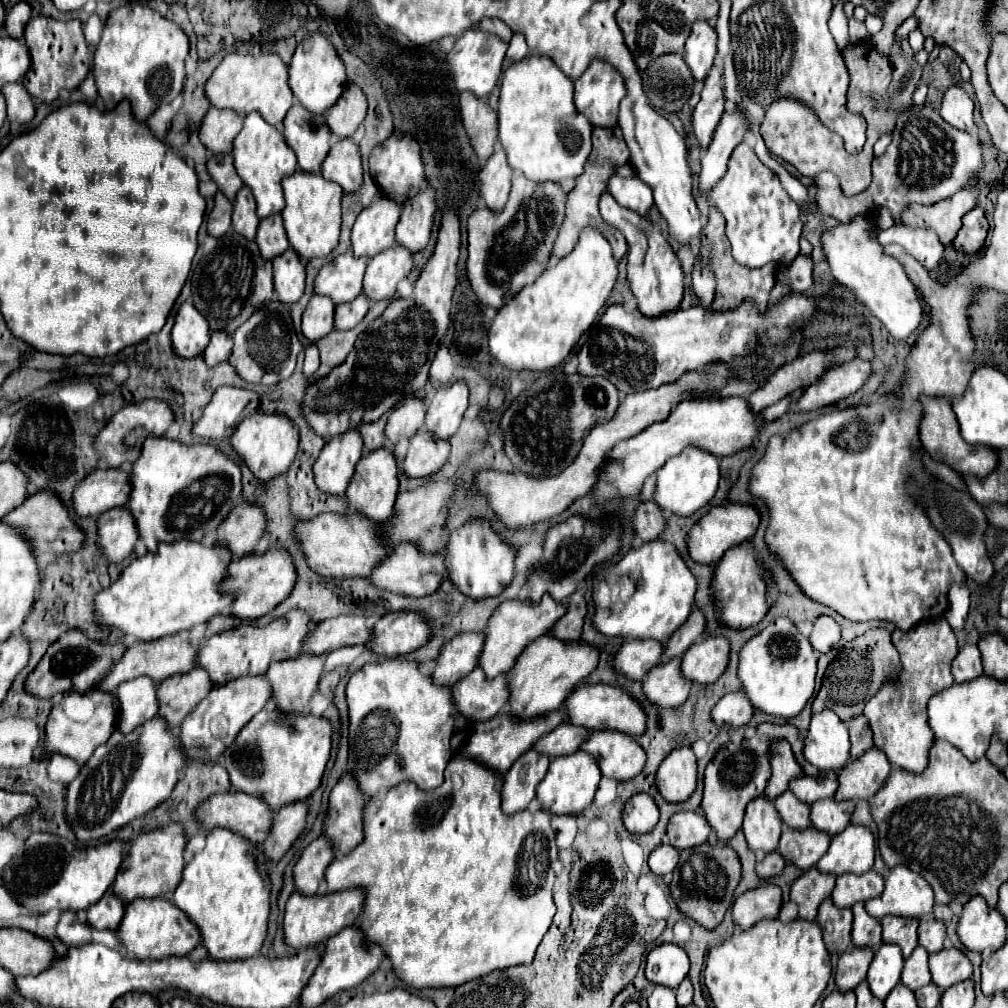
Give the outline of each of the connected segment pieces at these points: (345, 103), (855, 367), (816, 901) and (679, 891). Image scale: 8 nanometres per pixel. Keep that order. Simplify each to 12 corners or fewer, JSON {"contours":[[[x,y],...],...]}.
{"contours":[[[357,84],[347,86],[327,114],[331,132],[351,136],[369,104]],[[859,358],[829,368],[805,390],[797,412],[815,412],[853,396],[871,362]],[[815,868],[791,886],[799,918],[815,920],[831,896],[837,876]],[[731,846],[681,850],[671,896],[705,928],[741,880]]]}

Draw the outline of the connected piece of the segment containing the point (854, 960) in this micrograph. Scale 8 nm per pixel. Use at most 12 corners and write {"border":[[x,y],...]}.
{"border":[[849,948],[839,956],[835,984],[841,992],[865,980],[871,948]]}

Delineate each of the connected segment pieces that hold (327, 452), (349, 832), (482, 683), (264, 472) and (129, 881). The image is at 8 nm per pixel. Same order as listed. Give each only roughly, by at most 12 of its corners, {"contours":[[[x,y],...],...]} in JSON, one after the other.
{"contours":[[[357,428],[327,440],[317,486],[343,494],[361,456]],[[347,772],[331,790],[323,832],[337,856],[365,838],[367,796]],[[475,668],[453,686],[458,712],[475,723],[509,704],[507,674]],[[253,412],[231,436],[269,482],[293,464],[299,432],[281,412]],[[185,828],[137,836],[113,892],[127,902],[173,892],[183,876]]]}

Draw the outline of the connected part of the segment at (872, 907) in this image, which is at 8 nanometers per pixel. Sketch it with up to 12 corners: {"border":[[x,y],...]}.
{"border":[[895,866],[881,896],[865,908],[921,918],[933,912],[933,888],[917,872]]}

